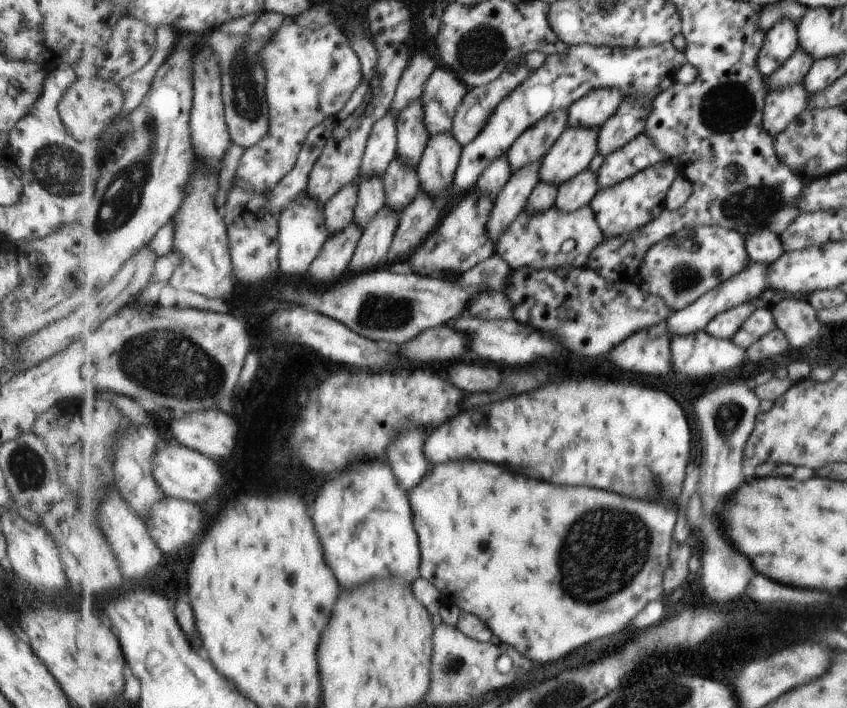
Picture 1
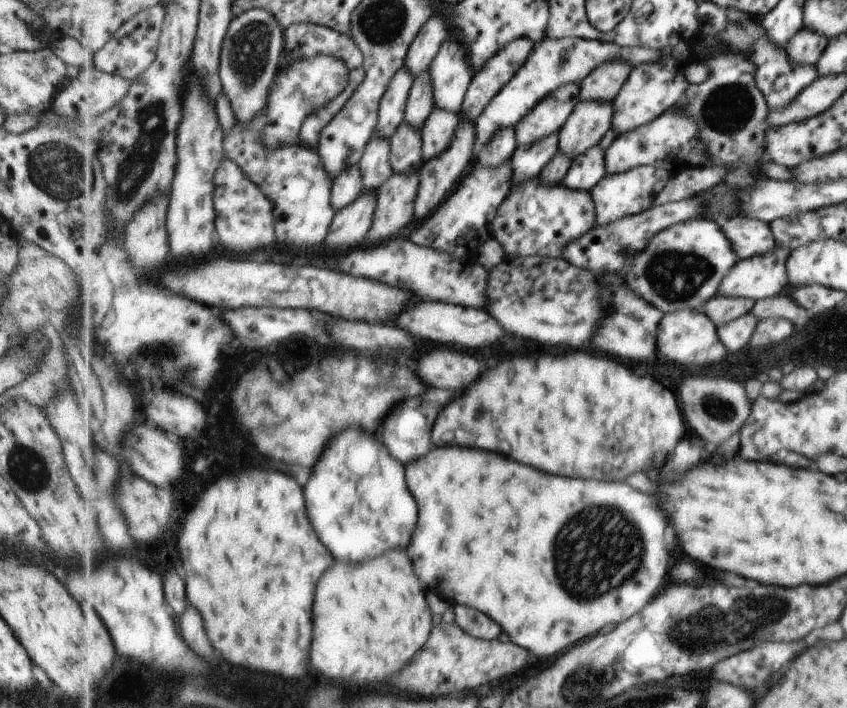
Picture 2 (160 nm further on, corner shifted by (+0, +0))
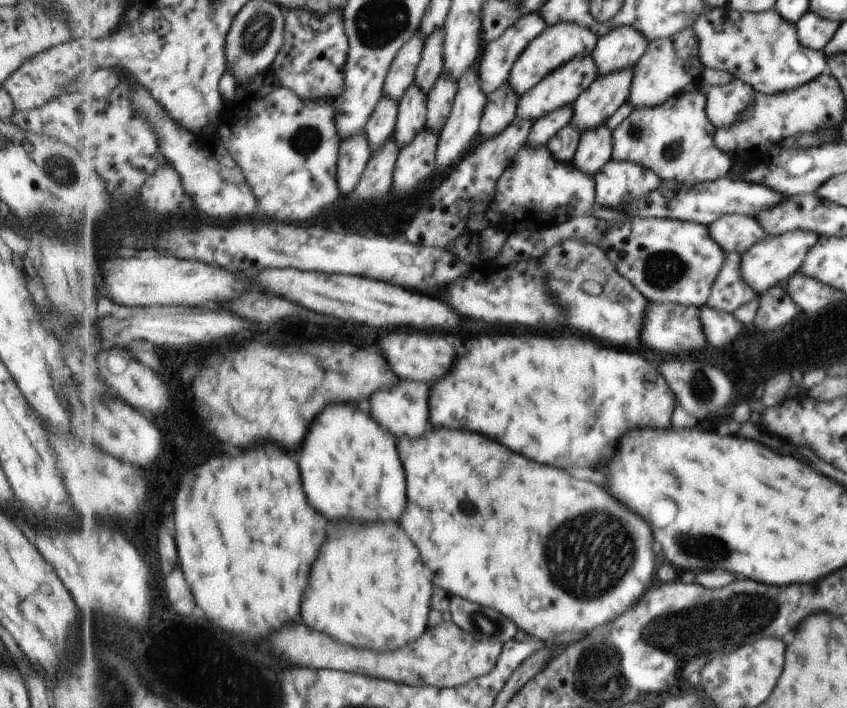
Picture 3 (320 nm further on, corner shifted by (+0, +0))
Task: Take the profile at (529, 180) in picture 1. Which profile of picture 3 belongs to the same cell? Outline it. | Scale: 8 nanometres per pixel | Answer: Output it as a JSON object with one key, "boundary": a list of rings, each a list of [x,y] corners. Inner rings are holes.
{"boundary":[[[574,102],[566,104],[553,112],[550,112],[541,118],[535,126],[533,126],[533,132],[529,136],[529,144],[533,146],[547,146],[549,140],[563,128],[569,121],[575,116]]]}

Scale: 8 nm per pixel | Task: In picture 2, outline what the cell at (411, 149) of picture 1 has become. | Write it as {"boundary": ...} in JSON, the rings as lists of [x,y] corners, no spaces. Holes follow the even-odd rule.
{"boundary":[[[427,69],[414,79],[408,103],[406,120],[411,126],[421,129],[436,106],[432,72]]]}

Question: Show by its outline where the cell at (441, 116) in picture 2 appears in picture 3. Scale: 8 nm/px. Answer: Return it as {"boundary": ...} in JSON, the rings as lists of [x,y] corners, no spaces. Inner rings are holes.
{"boundary":[[[441,73],[428,92],[427,129],[440,134],[451,114],[457,93],[458,82],[451,75]]]}

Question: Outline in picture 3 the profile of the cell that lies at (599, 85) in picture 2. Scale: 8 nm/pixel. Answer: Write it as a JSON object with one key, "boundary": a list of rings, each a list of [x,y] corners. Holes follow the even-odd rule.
{"boundary":[[[620,26],[598,37],[593,58],[600,75],[608,75],[633,67],[645,56],[650,40],[635,27]]]}

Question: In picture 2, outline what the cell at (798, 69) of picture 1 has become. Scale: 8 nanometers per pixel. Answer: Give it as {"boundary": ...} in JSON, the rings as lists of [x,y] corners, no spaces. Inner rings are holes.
{"boundary":[[[802,26],[787,40],[784,50],[792,65],[813,65],[827,41],[823,33]]]}

